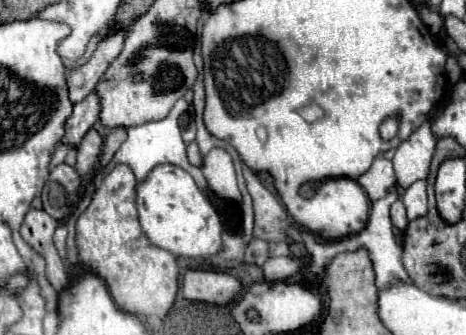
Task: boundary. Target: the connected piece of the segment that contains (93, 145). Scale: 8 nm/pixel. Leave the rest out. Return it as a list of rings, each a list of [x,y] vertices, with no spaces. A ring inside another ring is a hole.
[[[92,129],[84,135],[84,139],[80,141],[80,145],[76,147],[78,151],[78,161],[76,161],[76,173],[80,177],[86,177],[92,167],[98,163],[98,157],[102,153],[102,137]]]

